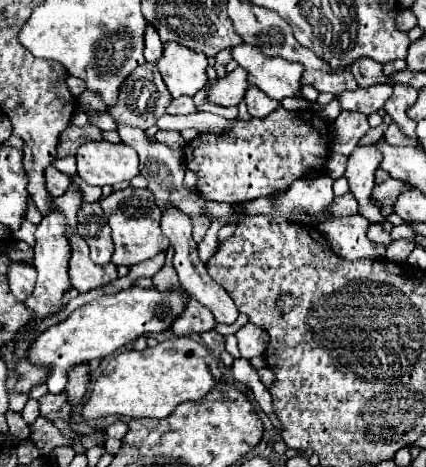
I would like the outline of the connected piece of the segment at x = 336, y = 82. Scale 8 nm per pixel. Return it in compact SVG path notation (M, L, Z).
M305 70L303 74L303 84L313 84L319 92L331 92L331 94L341 94L345 90L357 90L357 82L349 70L339 72L339 74L325 74L325 72L313 72Z

